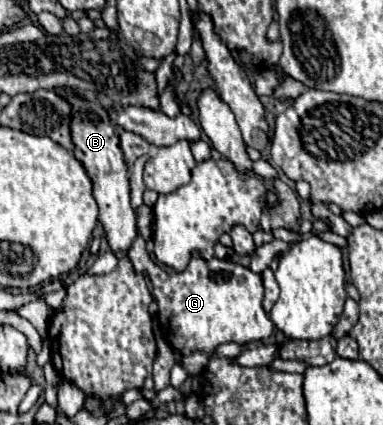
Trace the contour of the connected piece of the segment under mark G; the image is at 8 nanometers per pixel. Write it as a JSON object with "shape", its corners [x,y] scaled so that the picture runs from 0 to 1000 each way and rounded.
{"shape":[[[360,544],[350,576],[329,595],[355,638],[392,652],[402,671],[402,704],[413,713],[413,760],[428,798],[470,831],[496,835],[507,826],[554,831],[580,807],[689,802],[710,788],[715,760],[684,727],[689,671],[684,647],[632,628],[601,609],[501,609],[475,642],[433,638],[402,624],[381,591],[381,567]]]}

